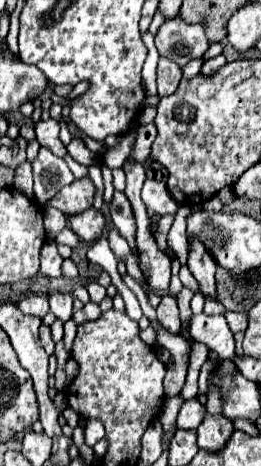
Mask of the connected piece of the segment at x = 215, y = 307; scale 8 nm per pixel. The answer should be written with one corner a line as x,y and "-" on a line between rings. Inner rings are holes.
204,297
203,311
208,315
223,315
226,309
219,300
212,299
210,297

